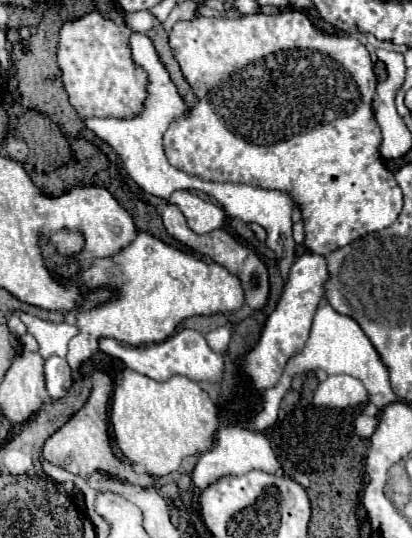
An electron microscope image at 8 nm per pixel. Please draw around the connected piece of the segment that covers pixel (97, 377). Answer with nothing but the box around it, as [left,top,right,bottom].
[42,373,154,487]

